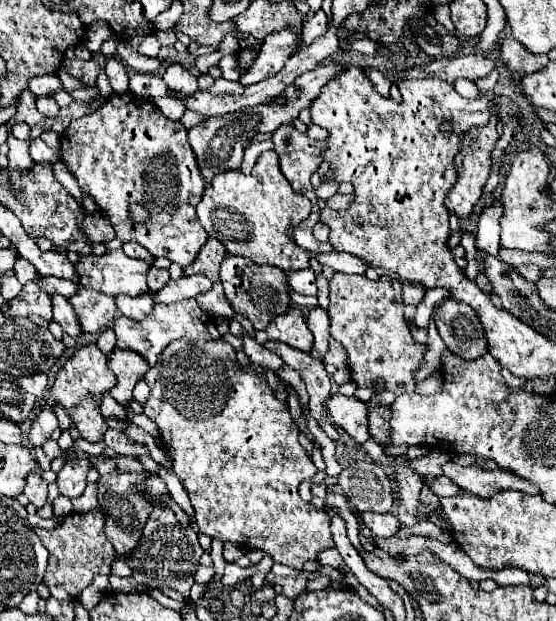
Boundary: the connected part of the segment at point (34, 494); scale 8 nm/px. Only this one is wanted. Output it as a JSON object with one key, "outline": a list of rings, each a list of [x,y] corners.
{"outline":[[[29,473],[23,493],[35,507],[43,507],[47,503],[47,481],[39,473]]]}

